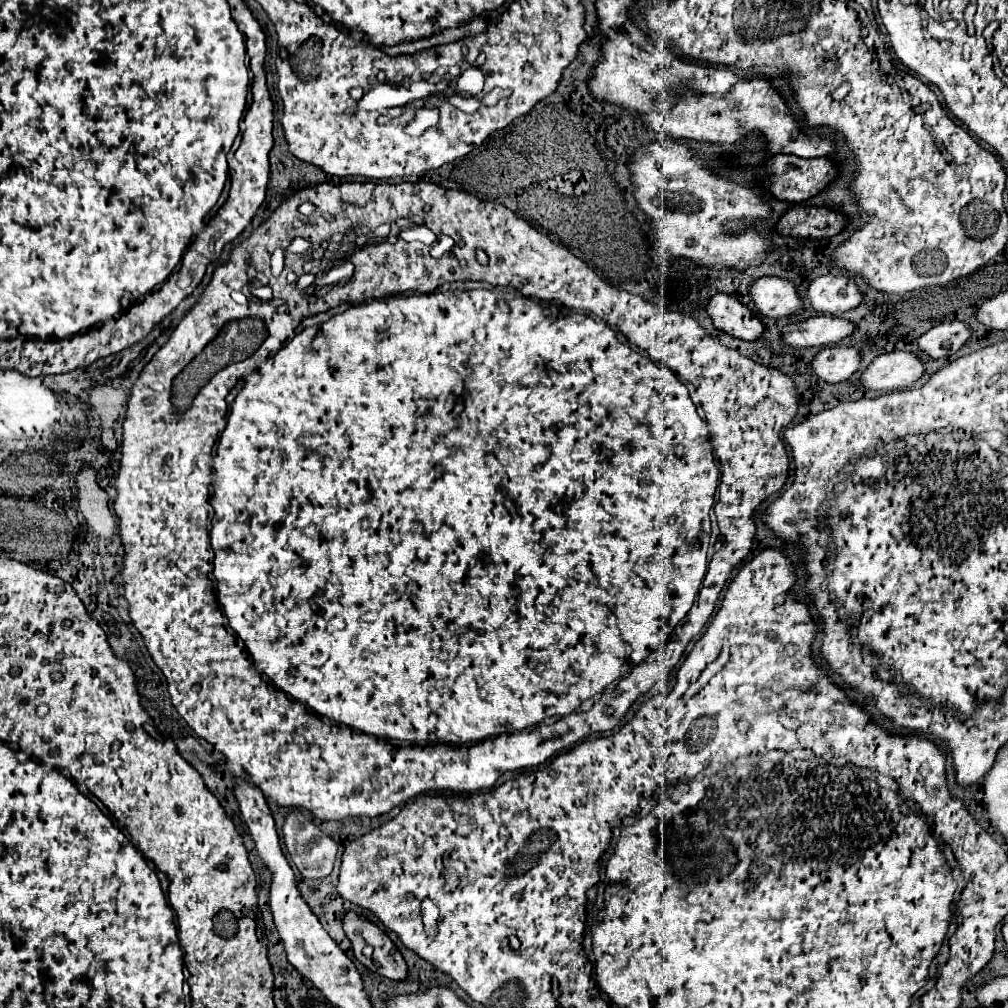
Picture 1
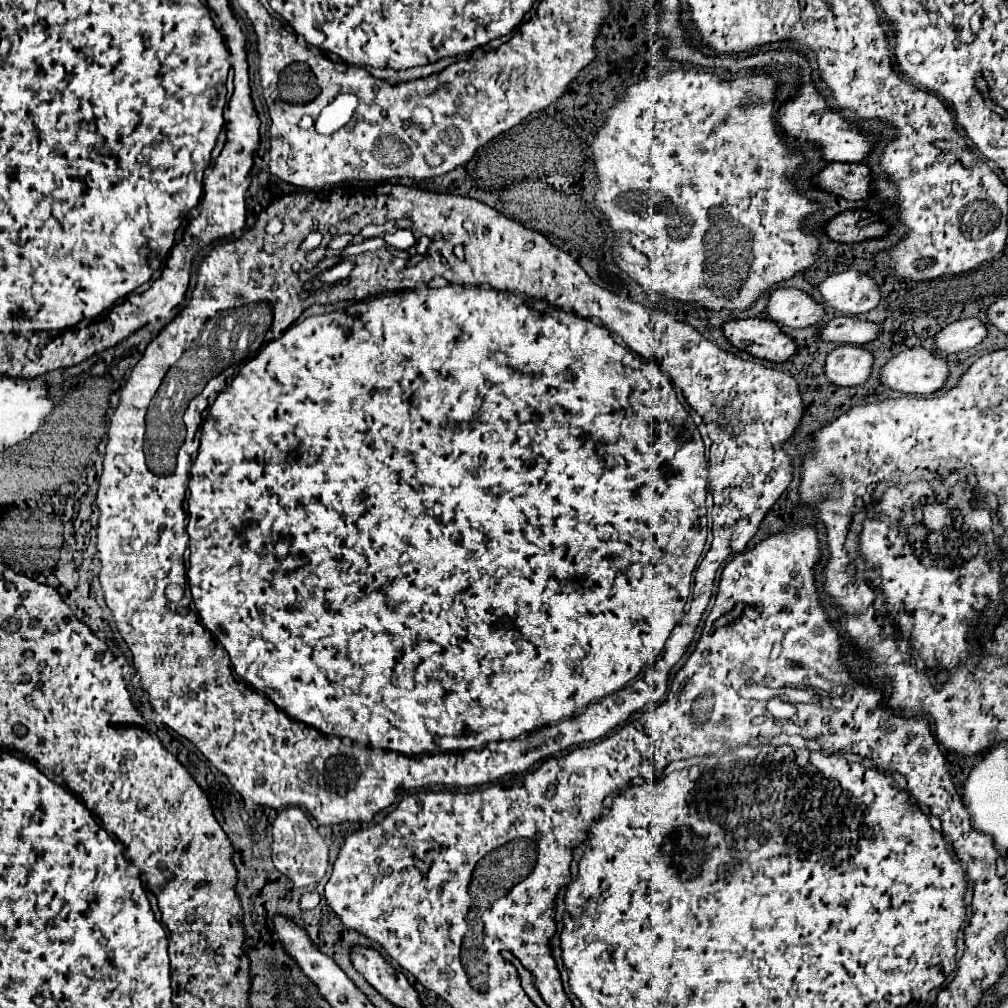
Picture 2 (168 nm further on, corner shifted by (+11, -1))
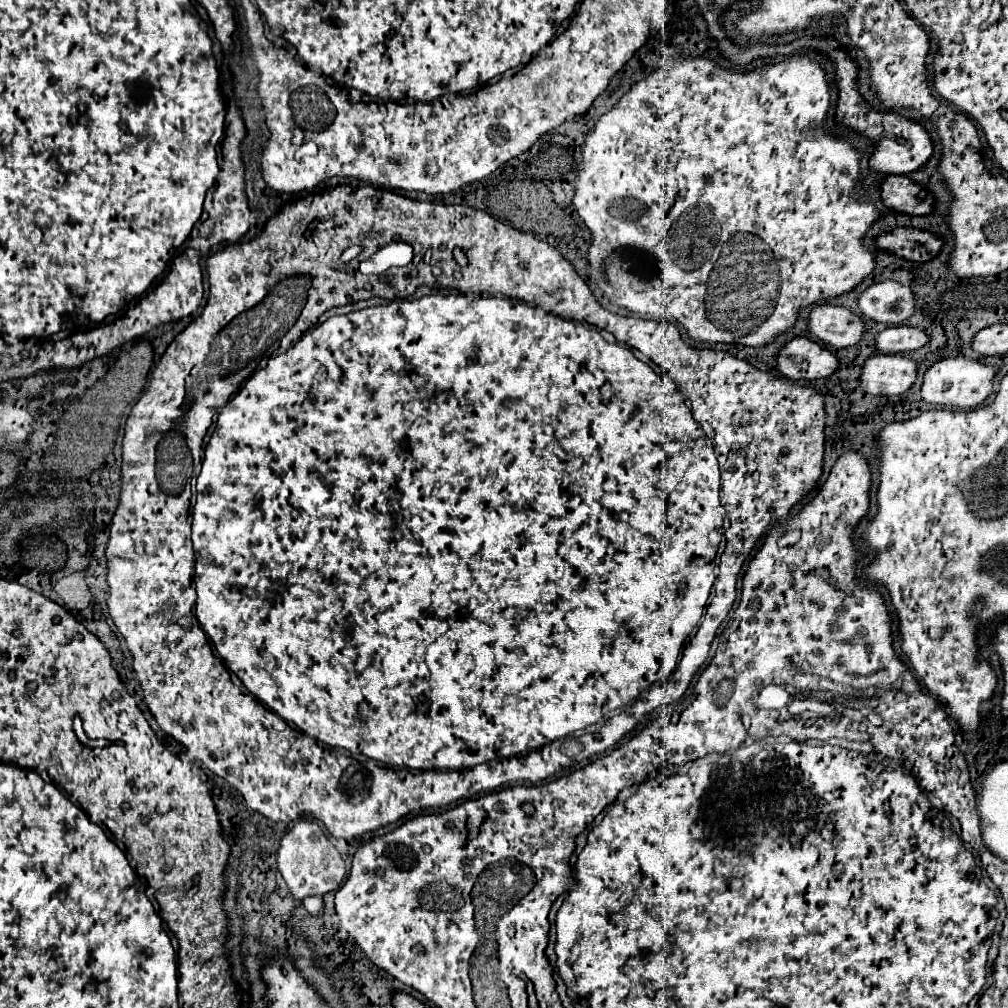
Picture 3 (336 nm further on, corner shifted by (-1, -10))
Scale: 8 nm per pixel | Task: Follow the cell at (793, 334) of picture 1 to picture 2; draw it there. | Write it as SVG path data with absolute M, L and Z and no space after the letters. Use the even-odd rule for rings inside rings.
M838 316L832 318L820 332L818 338L822 342L836 342L842 340L840 344L866 344L874 340L880 334L880 326L858 320L854 316Z

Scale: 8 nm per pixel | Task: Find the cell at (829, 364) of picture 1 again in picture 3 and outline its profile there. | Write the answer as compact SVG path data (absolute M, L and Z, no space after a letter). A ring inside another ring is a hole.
M874 355L862 371L862 389L870 395L902 395L916 381L918 363L906 355Z

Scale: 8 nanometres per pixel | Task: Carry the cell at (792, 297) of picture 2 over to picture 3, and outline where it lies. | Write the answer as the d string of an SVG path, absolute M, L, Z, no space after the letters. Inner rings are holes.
M818 305L810 313L810 331L826 345L844 349L862 341L866 325L858 315L844 307Z

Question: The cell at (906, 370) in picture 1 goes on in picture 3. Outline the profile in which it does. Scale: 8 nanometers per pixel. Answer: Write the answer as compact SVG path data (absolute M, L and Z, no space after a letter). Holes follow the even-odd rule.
M966 357L942 359L926 371L922 399L926 403L934 403L934 405L974 409L974 407L982 405L988 399L988 395L992 393L996 373L998 373L998 369L994 369L992 365L984 365L980 361L974 361L974 359L966 359Z

